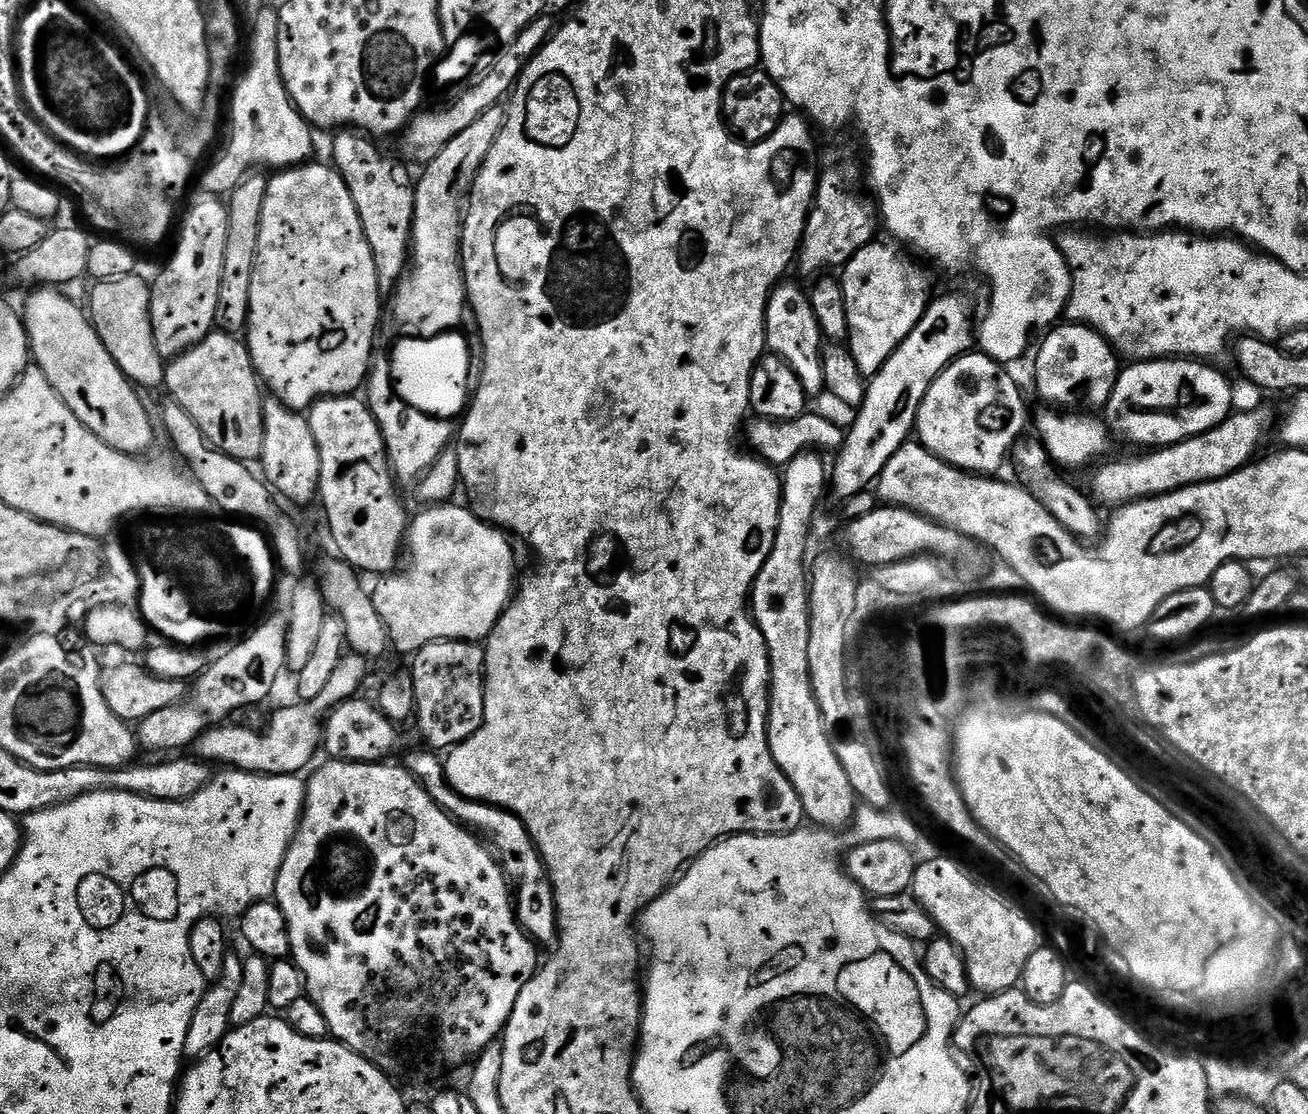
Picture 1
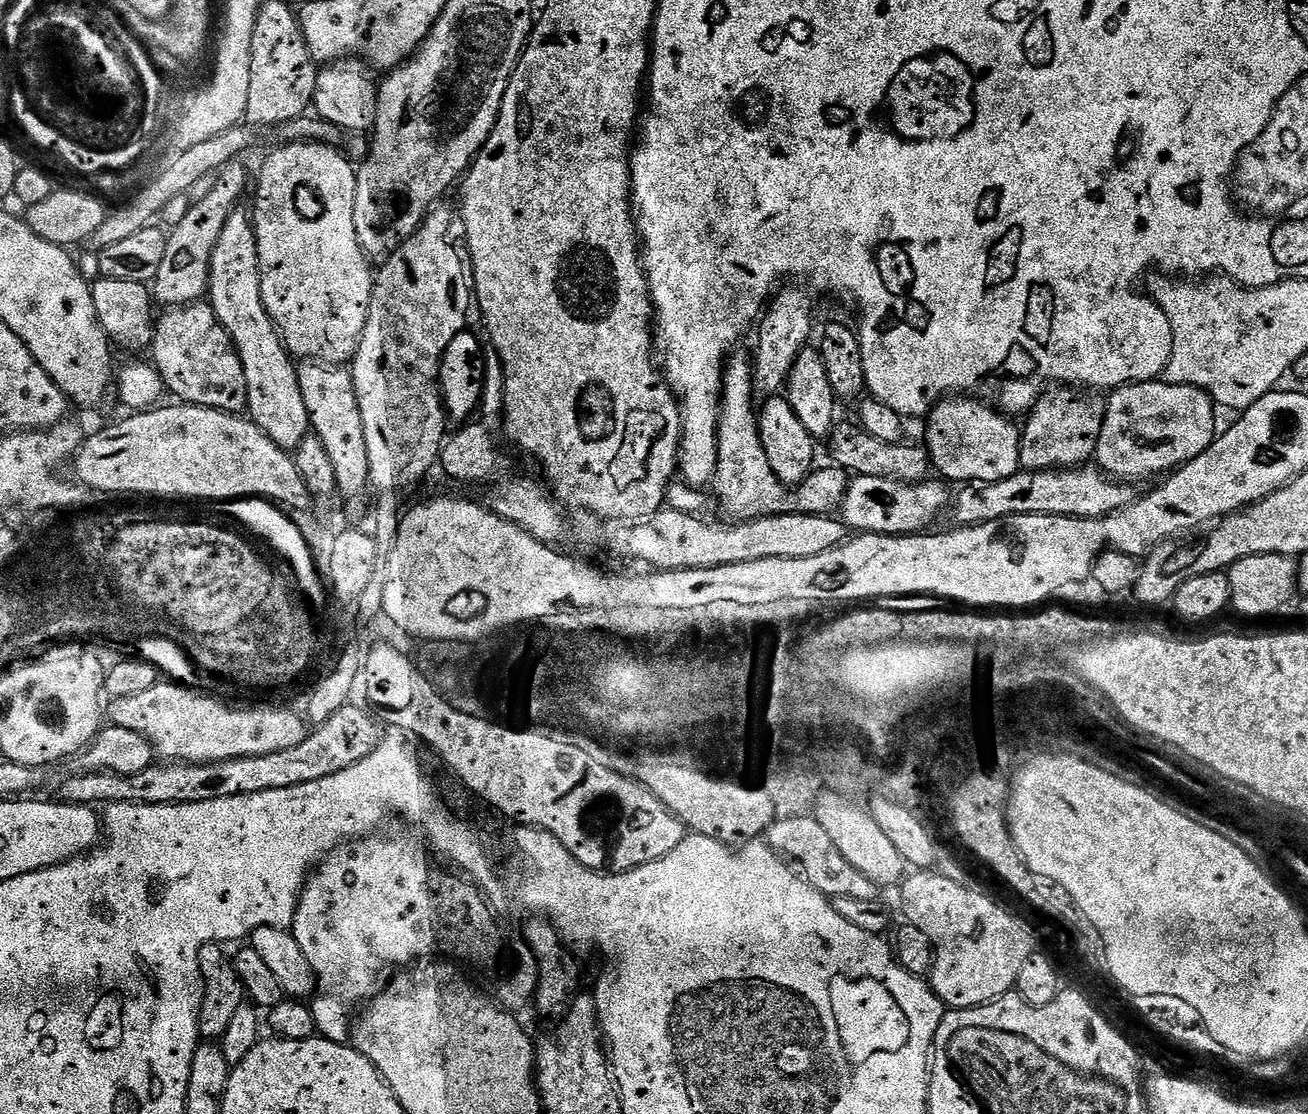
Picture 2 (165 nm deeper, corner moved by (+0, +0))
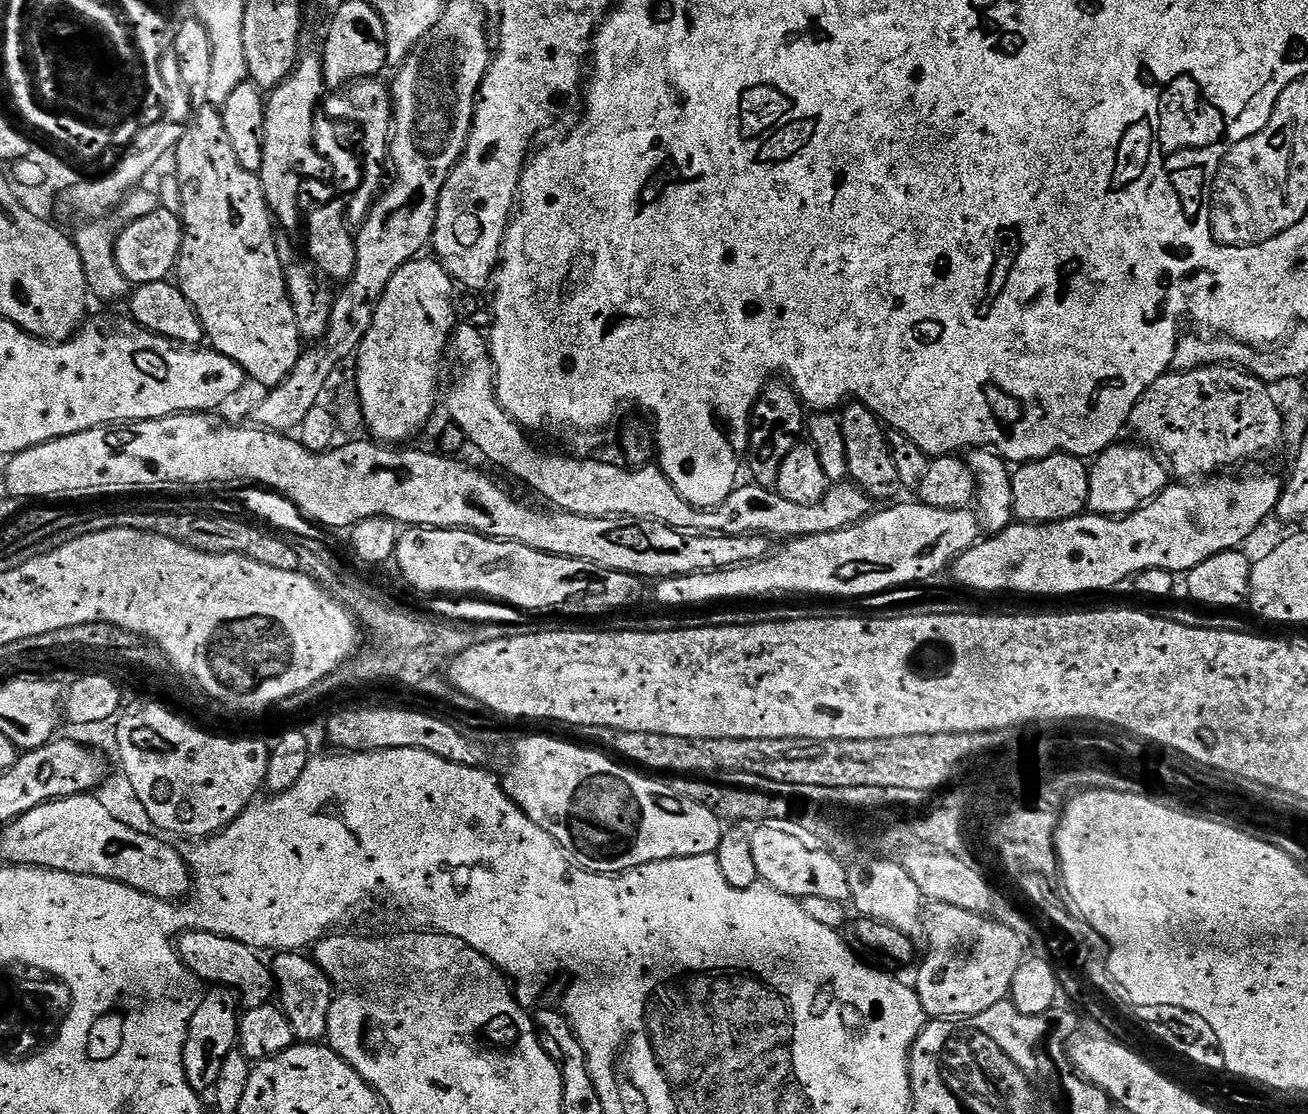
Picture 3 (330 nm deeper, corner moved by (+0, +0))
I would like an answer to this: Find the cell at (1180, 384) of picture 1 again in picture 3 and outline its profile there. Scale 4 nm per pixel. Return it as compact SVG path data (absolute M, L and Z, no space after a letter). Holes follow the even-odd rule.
M1139 443L1112 444L1105 452L1091 461L1088 481L1090 494L1088 495L1089 513L1098 516L1128 516L1149 504L1163 488L1170 483L1170 469L1157 453Z

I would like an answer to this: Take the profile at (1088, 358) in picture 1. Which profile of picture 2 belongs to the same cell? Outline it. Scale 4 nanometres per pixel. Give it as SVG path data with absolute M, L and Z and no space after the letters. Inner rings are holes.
M1064 386L1049 391L1027 413L1020 434L1020 466L1030 472L1050 472L1087 465L1095 457L1106 400L1088 390Z

